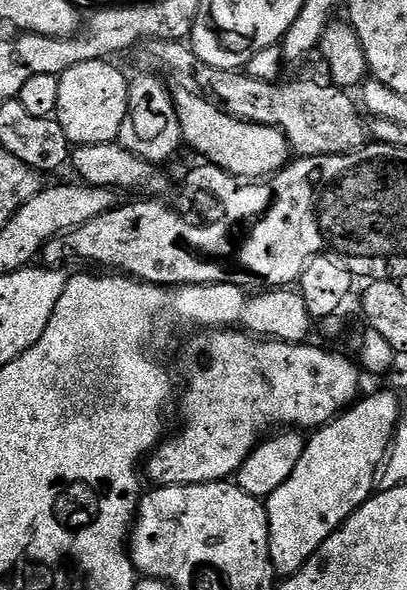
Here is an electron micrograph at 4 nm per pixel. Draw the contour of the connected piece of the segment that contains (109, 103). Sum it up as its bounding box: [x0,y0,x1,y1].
[55,59,128,146]

